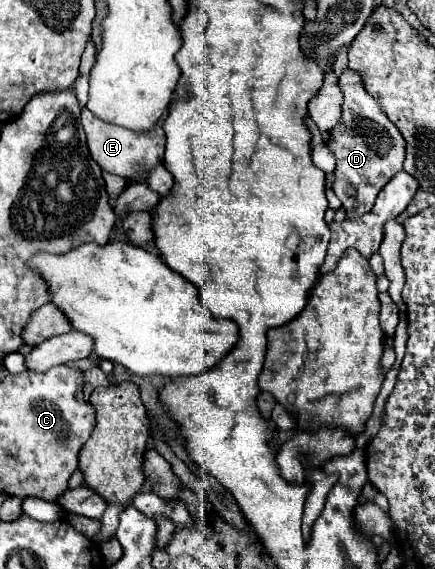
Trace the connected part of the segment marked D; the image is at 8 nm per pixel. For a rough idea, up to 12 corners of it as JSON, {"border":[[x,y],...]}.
{"border":[[344,69],[328,139],[348,217],[402,169],[404,137]]}

